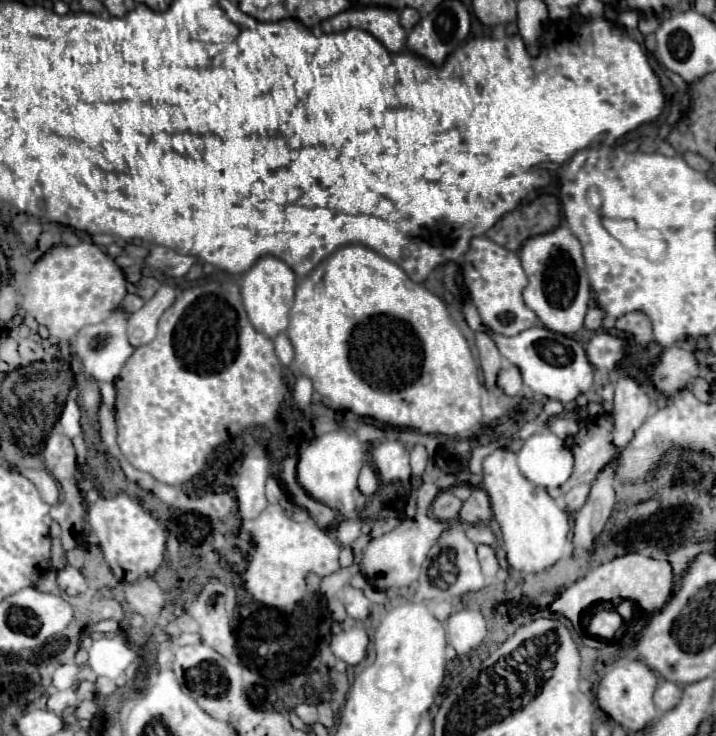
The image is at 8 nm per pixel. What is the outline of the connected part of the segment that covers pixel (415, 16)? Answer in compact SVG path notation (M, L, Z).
M404 8L404 10L400 12L400 24L402 24L402 28L404 28L406 32L410 32L412 26L416 26L418 20L420 20L420 12L414 10L414 8Z

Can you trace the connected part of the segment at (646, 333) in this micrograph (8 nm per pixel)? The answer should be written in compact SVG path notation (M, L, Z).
M628 312L616 320L616 328L630 332L640 346L648 346L652 342L652 322L644 312Z

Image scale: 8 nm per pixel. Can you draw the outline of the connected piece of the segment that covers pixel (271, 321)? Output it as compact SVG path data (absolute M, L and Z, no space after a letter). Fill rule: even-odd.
M262 256L244 276L240 282L242 288L242 302L248 312L248 318L256 330L260 330L264 336L274 338L282 332L286 332L288 326L288 314L292 312L294 302L294 288L296 288L296 274L290 270L288 264L274 256Z

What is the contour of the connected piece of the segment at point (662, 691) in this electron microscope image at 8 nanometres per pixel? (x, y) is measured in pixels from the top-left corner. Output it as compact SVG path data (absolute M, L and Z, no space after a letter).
M662 680L654 692L654 704L660 712L668 712L672 710L672 706L676 706L676 702L680 702L680 696L682 696L682 690L678 684Z

